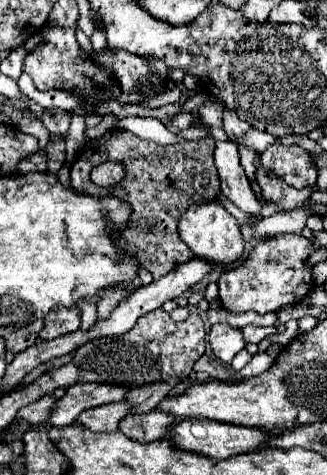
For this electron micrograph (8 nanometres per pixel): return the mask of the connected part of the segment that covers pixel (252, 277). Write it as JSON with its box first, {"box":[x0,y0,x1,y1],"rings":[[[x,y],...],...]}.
{"box":[217,234,311,314],"rings":[[[279,234],[269,240],[261,240],[241,266],[223,272],[223,276],[217,280],[221,306],[229,312],[253,310],[257,314],[267,314],[277,312],[283,306],[299,304],[309,294],[311,286],[311,268],[305,266],[311,252],[311,242],[297,234]]]}

